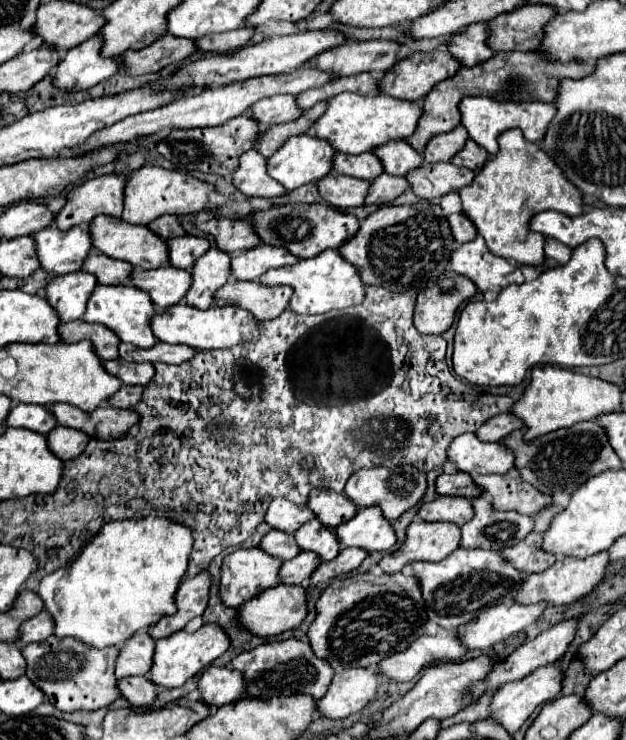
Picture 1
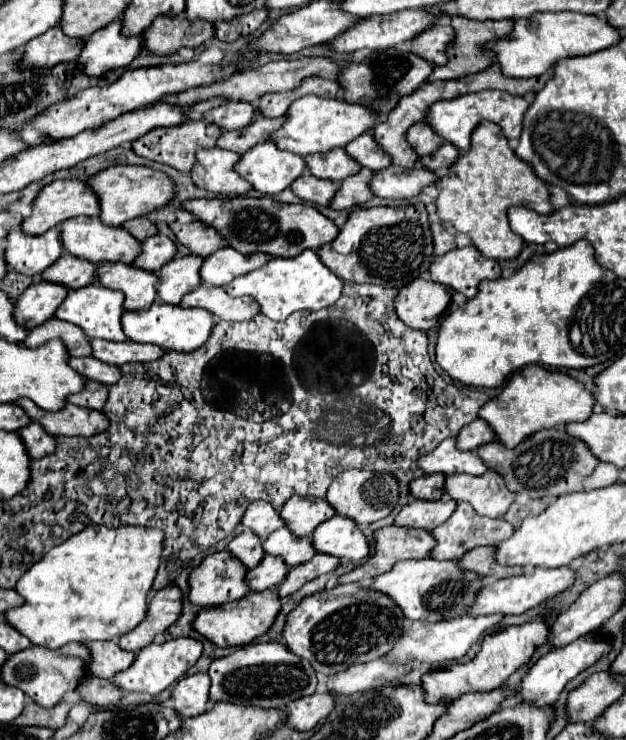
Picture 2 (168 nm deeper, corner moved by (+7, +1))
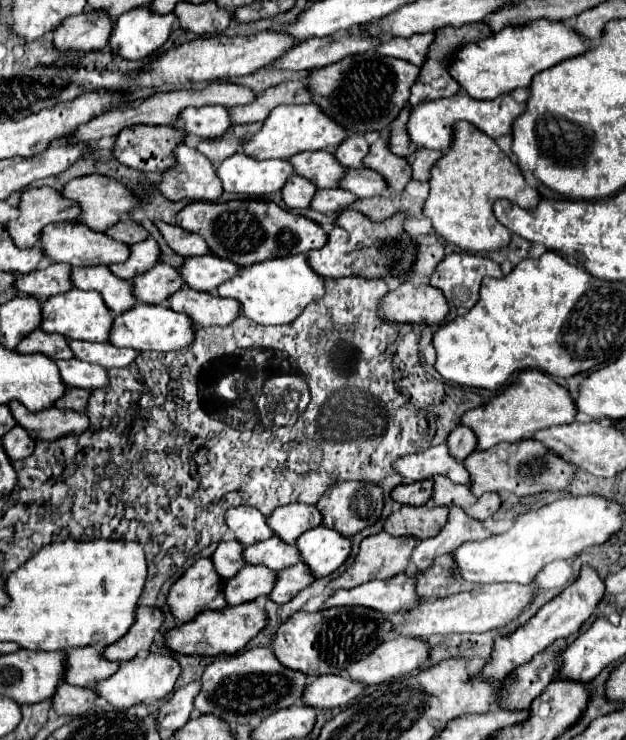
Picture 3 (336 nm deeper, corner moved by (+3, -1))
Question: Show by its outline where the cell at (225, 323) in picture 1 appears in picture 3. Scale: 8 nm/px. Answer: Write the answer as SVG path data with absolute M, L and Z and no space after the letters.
M143 304L135 306L135 310L127 310L127 314L119 314L115 318L115 326L111 328L111 344L133 348L139 352L157 350L171 352L189 348L195 342L195 324L187 314L171 310L167 304Z

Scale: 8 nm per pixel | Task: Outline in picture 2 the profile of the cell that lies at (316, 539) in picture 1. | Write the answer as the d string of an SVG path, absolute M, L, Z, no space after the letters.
M285 526L263 540L263 552L281 556L287 566L303 564L303 560L311 560L315 556L315 548L311 548L311 538L293 536Z

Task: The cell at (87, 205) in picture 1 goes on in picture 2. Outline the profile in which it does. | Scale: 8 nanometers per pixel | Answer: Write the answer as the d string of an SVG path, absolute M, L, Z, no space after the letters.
M53 180L51 184L43 186L33 202L33 210L27 218L23 218L23 232L27 232L29 236L41 236L43 232L47 232L49 228L69 220L69 218L77 218L77 216L99 216L99 200L93 194L93 190L81 182L81 180Z

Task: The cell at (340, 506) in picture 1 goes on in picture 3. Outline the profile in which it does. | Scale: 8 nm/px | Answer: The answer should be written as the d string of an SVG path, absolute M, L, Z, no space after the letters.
M301 502L281 506L267 518L267 524L287 544L295 544L303 532L319 526L321 522L323 516L319 514L319 510L311 504L301 504Z

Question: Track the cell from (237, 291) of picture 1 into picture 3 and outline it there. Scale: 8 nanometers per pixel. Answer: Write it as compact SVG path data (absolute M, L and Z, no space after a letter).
M193 288L175 292L169 298L169 306L175 312L189 314L199 326L227 326L241 314L241 306L233 298L221 298Z

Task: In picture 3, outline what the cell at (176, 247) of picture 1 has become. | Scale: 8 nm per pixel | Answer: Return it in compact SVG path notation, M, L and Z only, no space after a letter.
M147 238L135 246L131 246L131 258L123 264L115 264L111 266L113 274L119 278L127 278L133 280L139 274L145 274L147 270L151 270L155 264L161 262L161 250L159 244L153 238Z

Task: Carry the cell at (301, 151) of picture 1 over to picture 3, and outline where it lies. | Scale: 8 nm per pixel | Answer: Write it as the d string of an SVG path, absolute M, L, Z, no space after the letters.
M243 152L223 160L217 168L225 192L263 196L279 192L295 174L287 160L257 160Z

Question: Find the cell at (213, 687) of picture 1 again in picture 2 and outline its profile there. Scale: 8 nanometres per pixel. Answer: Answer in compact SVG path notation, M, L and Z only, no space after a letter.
M193 674L177 682L177 686L171 692L171 698L175 702L173 708L181 716L181 720L197 716L207 710L209 686L211 680L207 674Z

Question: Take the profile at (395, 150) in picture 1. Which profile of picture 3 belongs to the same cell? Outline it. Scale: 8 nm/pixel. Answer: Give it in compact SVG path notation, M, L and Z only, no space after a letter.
M351 134L337 150L335 150L335 158L339 158L339 162L347 168L361 168L365 166L363 164L363 158L367 156L367 150L369 150L369 144L361 138L361 136L355 136Z

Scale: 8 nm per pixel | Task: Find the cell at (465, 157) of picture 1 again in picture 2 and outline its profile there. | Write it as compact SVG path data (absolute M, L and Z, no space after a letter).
M445 142L445 144L441 144L431 156L421 156L419 160L421 160L421 164L423 164L427 170L443 174L457 156L459 156L459 152L455 152L455 148L453 148L449 142Z

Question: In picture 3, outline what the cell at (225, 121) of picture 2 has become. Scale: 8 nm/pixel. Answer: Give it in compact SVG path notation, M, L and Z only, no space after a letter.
M203 106L187 108L181 112L177 128L185 128L187 134L199 138L219 138L233 126L229 108L225 106Z

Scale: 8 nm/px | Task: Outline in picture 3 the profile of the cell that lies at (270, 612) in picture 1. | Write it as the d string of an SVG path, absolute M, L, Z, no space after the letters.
M245 602L239 606L229 606L217 612L201 612L191 622L179 624L165 636L165 646L179 654L201 654L201 656L219 656L219 654L237 654L241 652L251 638L255 638L267 626L267 614L257 602Z

